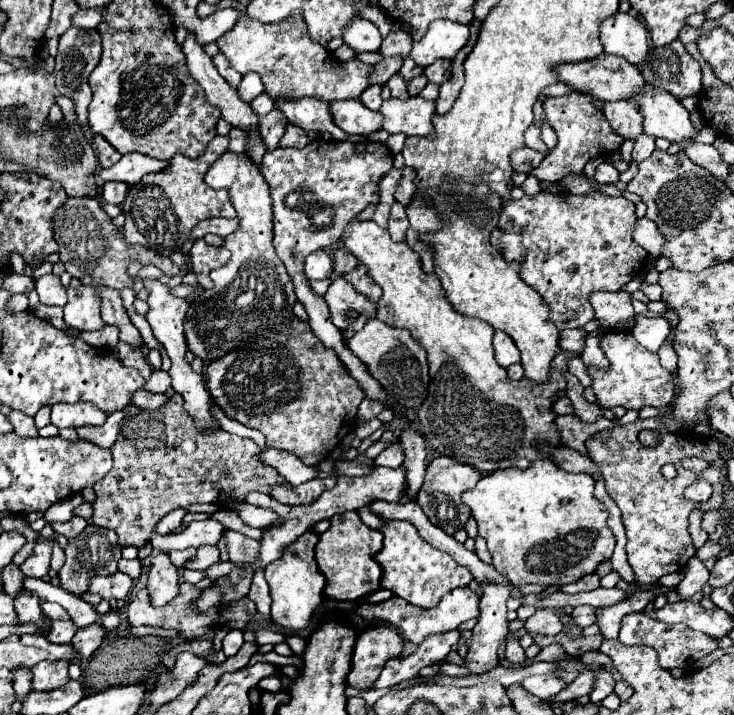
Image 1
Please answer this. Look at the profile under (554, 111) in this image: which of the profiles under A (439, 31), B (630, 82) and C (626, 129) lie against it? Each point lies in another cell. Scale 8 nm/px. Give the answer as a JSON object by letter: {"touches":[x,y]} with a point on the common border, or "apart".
{"A":"apart","B":{"touches":[589,94]},"C":{"touches":[609,122]}}

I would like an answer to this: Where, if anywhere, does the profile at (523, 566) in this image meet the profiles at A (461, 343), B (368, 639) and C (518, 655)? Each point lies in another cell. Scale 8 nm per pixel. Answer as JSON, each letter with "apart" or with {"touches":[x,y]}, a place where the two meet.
{"A":{"touches":[515,466]},"B":"apart","C":"apart"}

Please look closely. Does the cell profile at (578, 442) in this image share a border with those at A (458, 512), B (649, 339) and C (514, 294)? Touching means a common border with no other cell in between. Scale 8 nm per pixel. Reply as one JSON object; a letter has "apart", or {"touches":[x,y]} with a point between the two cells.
{"A":"apart","B":"apart","C":"apart"}

